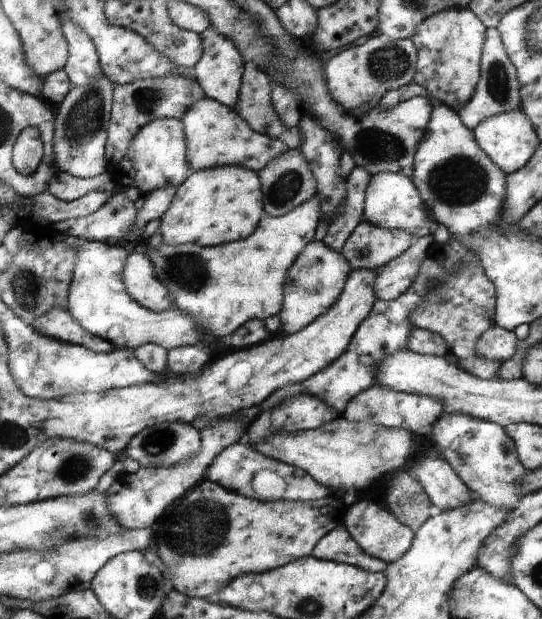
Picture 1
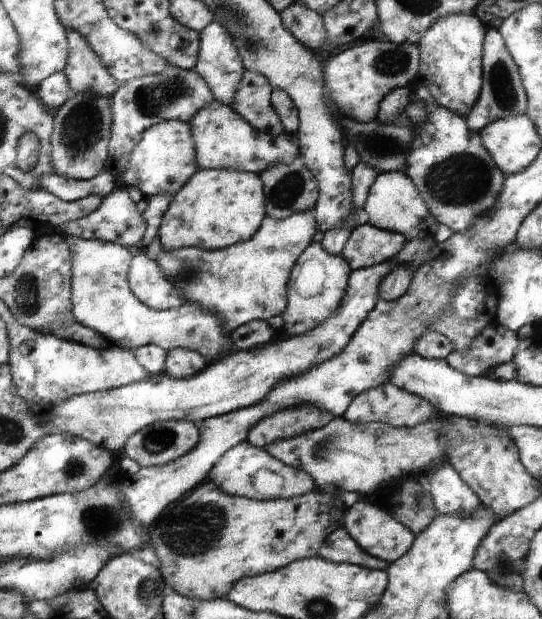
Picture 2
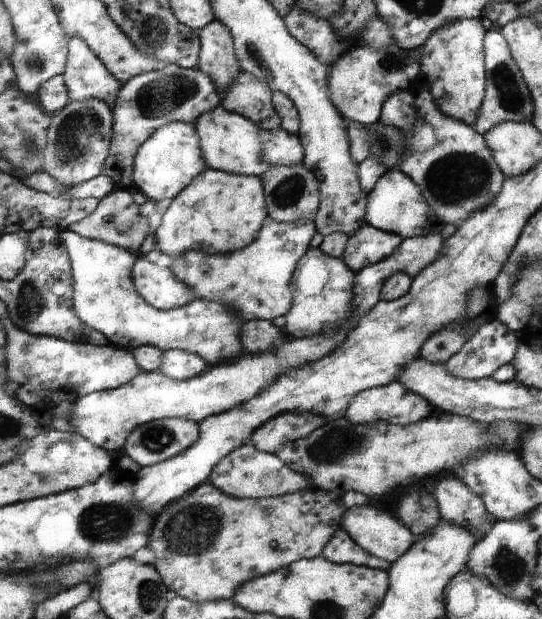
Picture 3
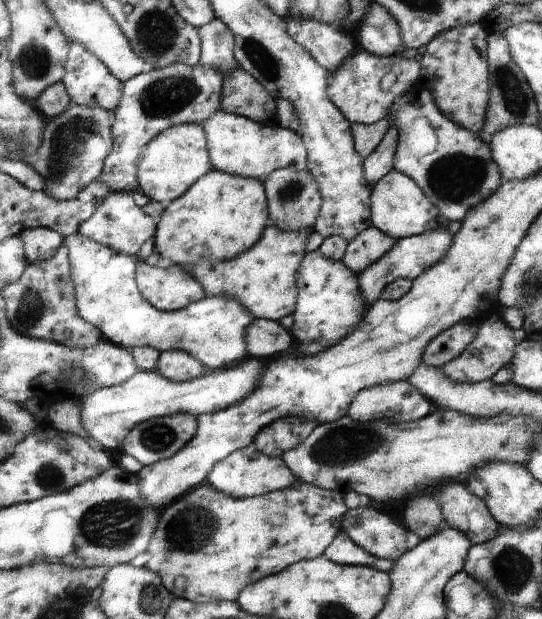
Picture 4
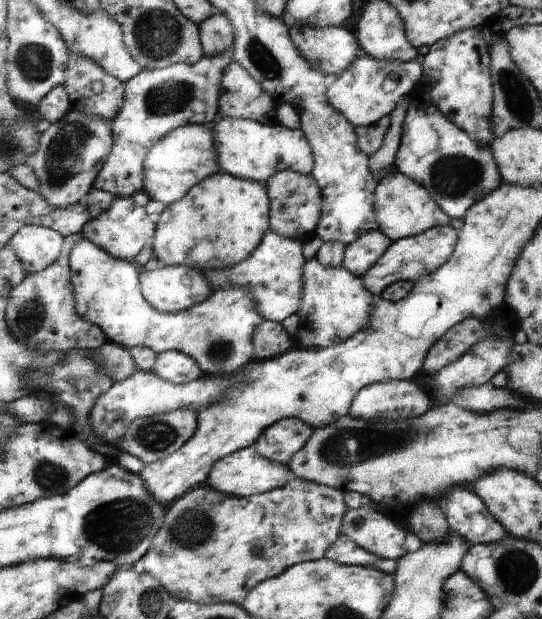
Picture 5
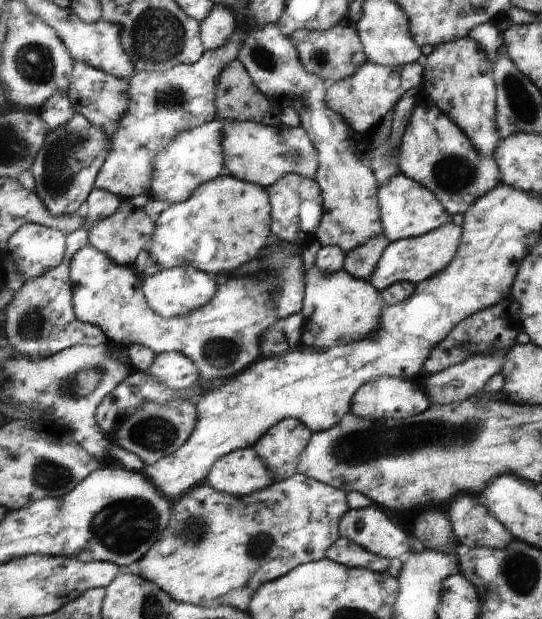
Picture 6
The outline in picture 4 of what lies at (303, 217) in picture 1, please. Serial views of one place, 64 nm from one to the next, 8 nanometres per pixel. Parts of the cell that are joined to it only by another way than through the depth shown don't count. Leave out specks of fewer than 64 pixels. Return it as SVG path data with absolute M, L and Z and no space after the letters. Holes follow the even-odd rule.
M271 224L263 232L260 242L237 258L218 261L207 254L201 255L196 264L186 265L191 274L208 293L209 297L224 296L237 299L256 319L280 321L292 315L297 305L297 272L304 259L308 234L314 230L292 231Z

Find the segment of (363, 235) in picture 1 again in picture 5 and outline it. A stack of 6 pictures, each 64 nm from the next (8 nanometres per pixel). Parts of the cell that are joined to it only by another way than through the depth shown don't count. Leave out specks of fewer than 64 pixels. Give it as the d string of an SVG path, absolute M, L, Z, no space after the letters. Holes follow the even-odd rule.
M380 230L366 232L356 243L346 247L343 267L349 269L354 276L364 276L376 266L392 244L393 240Z

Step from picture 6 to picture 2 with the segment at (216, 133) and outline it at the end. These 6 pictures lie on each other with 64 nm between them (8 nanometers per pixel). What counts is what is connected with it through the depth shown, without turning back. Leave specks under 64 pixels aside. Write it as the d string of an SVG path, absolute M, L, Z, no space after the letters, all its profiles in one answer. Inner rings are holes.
M174 119L156 124L146 132L144 140L134 150L130 166L121 172L121 180L128 187L140 188L145 198L151 199L162 194L177 195L200 170L193 125Z

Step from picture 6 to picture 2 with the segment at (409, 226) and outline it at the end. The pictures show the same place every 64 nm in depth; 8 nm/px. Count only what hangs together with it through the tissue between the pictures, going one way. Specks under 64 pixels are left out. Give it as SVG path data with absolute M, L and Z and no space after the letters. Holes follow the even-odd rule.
M403 171L378 173L378 178L370 187L363 209L368 212L369 223L376 228L402 233L408 240L429 240L436 236L441 224L437 217L429 211L420 190L413 179Z

